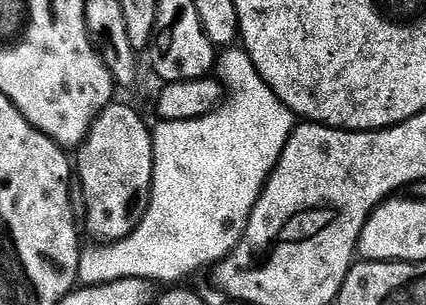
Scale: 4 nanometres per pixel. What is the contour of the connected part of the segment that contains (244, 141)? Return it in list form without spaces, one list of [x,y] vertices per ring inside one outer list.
[[[227,47],[218,54],[217,57],[217,80],[223,86],[225,94],[223,104],[219,105],[209,115],[189,119],[188,121],[165,121],[160,120],[154,126],[151,142],[153,143],[153,179],[151,180],[151,198],[147,204],[147,210],[143,216],[142,223],[137,226],[133,232],[125,239],[120,241],[109,241],[106,243],[91,243],[91,246],[84,248],[79,255],[79,280],[80,286],[104,285],[113,283],[117,279],[129,279],[130,277],[142,277],[144,281],[158,283],[158,281],[167,281],[163,283],[183,283],[186,277],[191,277],[194,273],[199,273],[202,269],[210,270],[231,255],[235,245],[243,238],[243,232],[247,226],[249,215],[257,203],[257,199],[262,195],[263,188],[270,177],[271,172],[275,170],[275,165],[281,159],[281,151],[285,151],[285,143],[289,143],[291,132],[295,130],[297,118],[295,112],[284,103],[277,94],[261,79],[253,59],[249,59],[247,50],[242,47]]]

